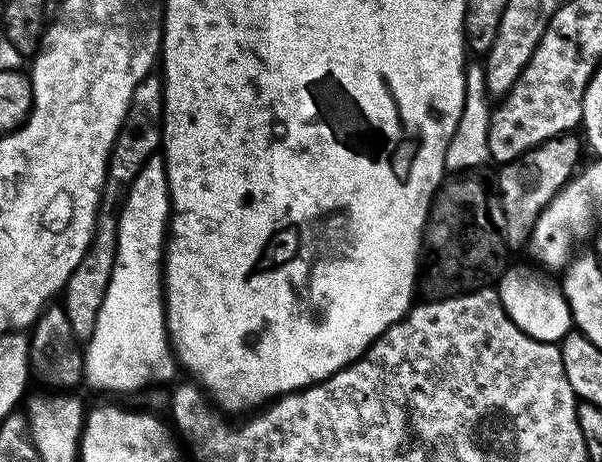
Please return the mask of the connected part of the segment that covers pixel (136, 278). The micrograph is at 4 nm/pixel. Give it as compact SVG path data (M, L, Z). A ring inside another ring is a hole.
M154 154L151 159L146 160L145 165L139 170L139 174L129 185L121 211L117 218L117 257L114 259L114 268L111 270L110 282L103 294L102 304L98 308L98 316L95 318L94 332L87 341L85 354L85 374L84 383L90 384L93 388L98 388L101 392L137 392L140 388L149 388L152 384L165 384L176 372L179 372L179 364L175 359L175 353L171 347L169 330L165 322L165 290L163 287L163 253L167 243L167 229L171 219L171 205L169 202L169 183L165 173L164 155Z

